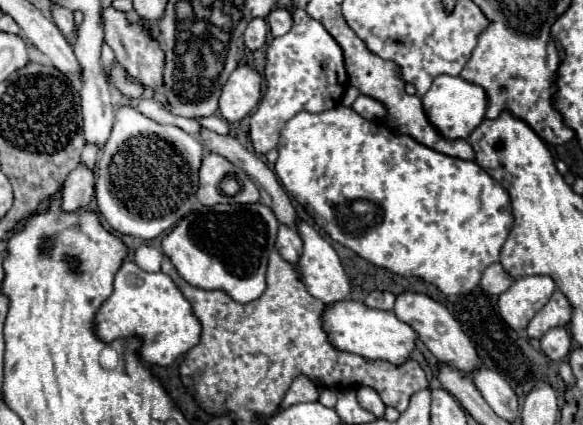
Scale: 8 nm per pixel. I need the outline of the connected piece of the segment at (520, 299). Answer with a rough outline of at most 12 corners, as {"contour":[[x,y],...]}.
{"contour":[[549,275],[517,279],[499,295],[499,313],[521,331],[549,301]]}

